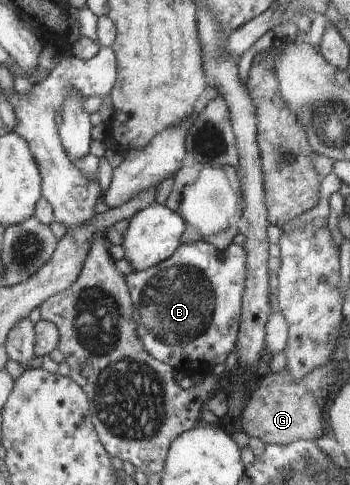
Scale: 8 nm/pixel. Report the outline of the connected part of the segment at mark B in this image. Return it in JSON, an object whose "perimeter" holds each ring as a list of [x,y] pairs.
{"perimeter":[[[206,241],[181,243],[165,263],[154,265],[142,272],[131,272],[126,277],[135,306],[138,337],[154,358],[168,363],[174,367],[175,372],[181,371],[189,376],[207,376],[215,365],[225,363],[227,355],[236,349],[246,276],[247,249],[243,245],[231,242],[225,249],[218,250]]]}

